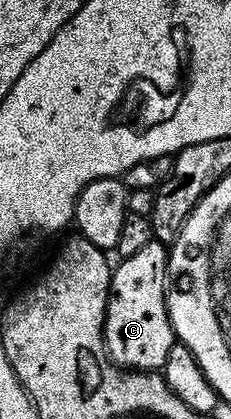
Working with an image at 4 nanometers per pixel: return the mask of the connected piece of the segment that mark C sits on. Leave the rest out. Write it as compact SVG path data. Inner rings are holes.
M153 241L143 249L138 249L138 253L123 256L119 260L120 264L115 264L112 284L108 290L108 311L104 314L104 348L108 350L108 358L121 369L135 369L140 373L148 373L153 369L163 368L173 343L177 342L177 337L172 332L166 298L168 253L169 248L165 244L163 247L160 241Z

